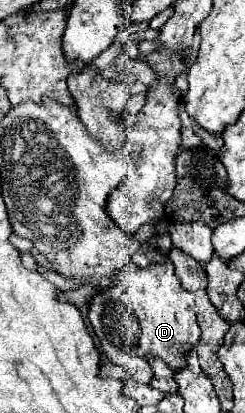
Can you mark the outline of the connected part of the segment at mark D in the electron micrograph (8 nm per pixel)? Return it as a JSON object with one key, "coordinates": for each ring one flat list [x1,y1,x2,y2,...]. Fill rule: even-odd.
{"coordinates":[[163,262,161,266,125,266,121,270,119,282,109,288,105,294,97,294,89,306,89,322,95,330,95,336,101,342,103,354,113,362,113,364,125,364,131,360,131,356,141,356,145,358,147,354,157,356,163,360,171,370,179,372,185,368,185,356,189,350,193,350,199,344,201,330,193,314,193,294,181,288,175,272,173,272,173,262]]}

